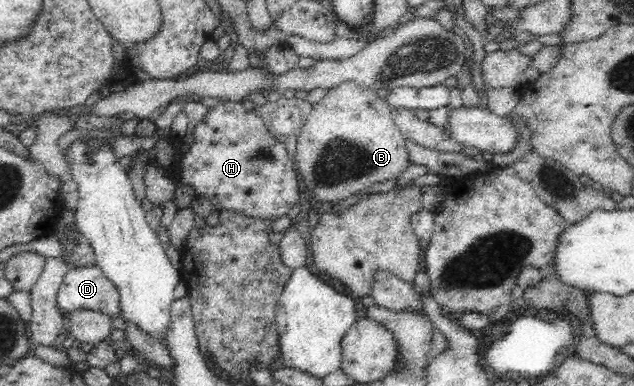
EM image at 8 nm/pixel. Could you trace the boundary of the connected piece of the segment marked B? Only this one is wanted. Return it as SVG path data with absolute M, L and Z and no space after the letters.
M355 81L335 85L313 106L296 141L295 166L298 166L303 190L321 203L334 204L339 199L347 199L371 187L374 183L383 183L393 177L399 177L412 164L405 141L401 130L391 117L391 107L386 100L377 96L375 89L358 85Z

